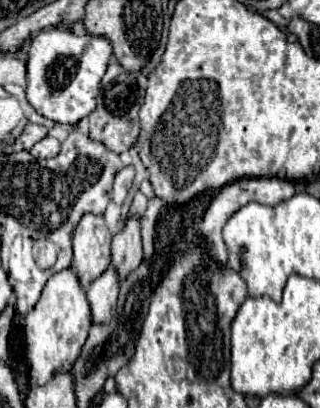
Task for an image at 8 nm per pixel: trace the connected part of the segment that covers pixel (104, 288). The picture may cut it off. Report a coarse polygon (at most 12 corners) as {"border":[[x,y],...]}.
{"border":[[104,271],[86,291],[92,323],[114,317],[118,277]]}

